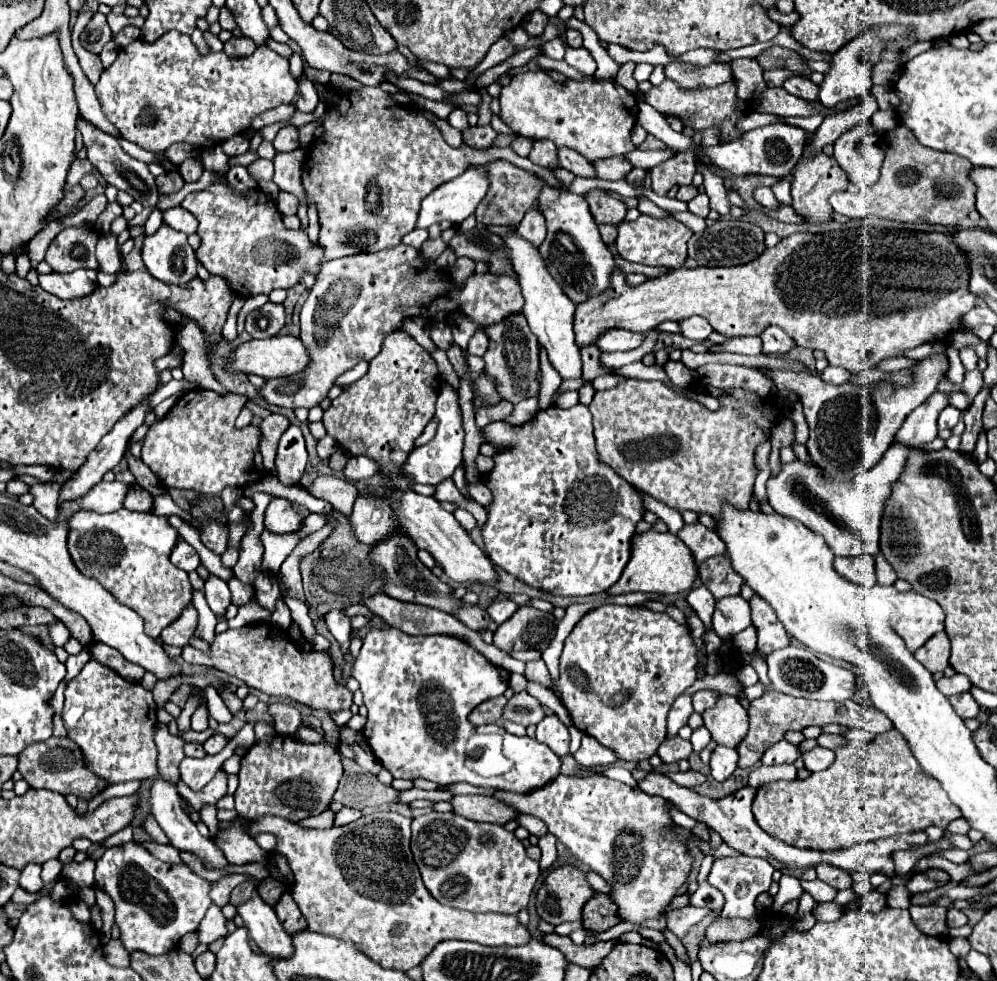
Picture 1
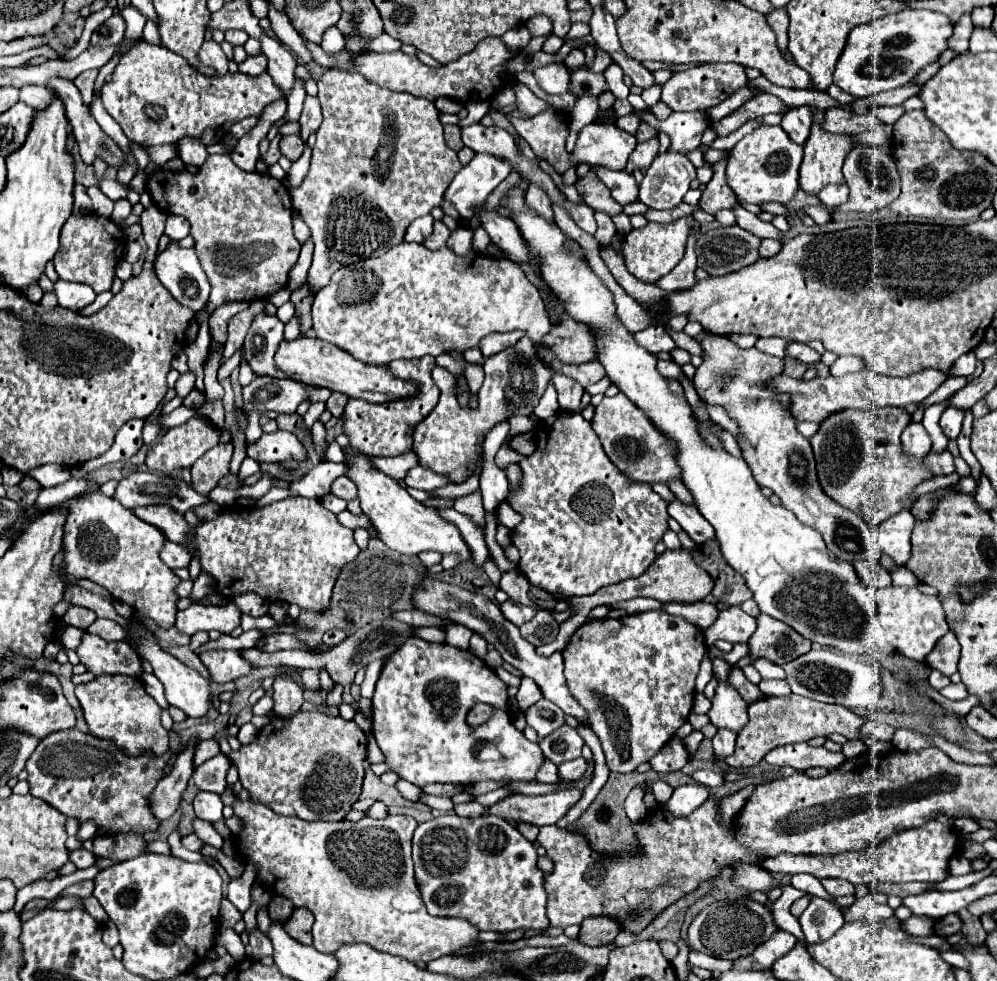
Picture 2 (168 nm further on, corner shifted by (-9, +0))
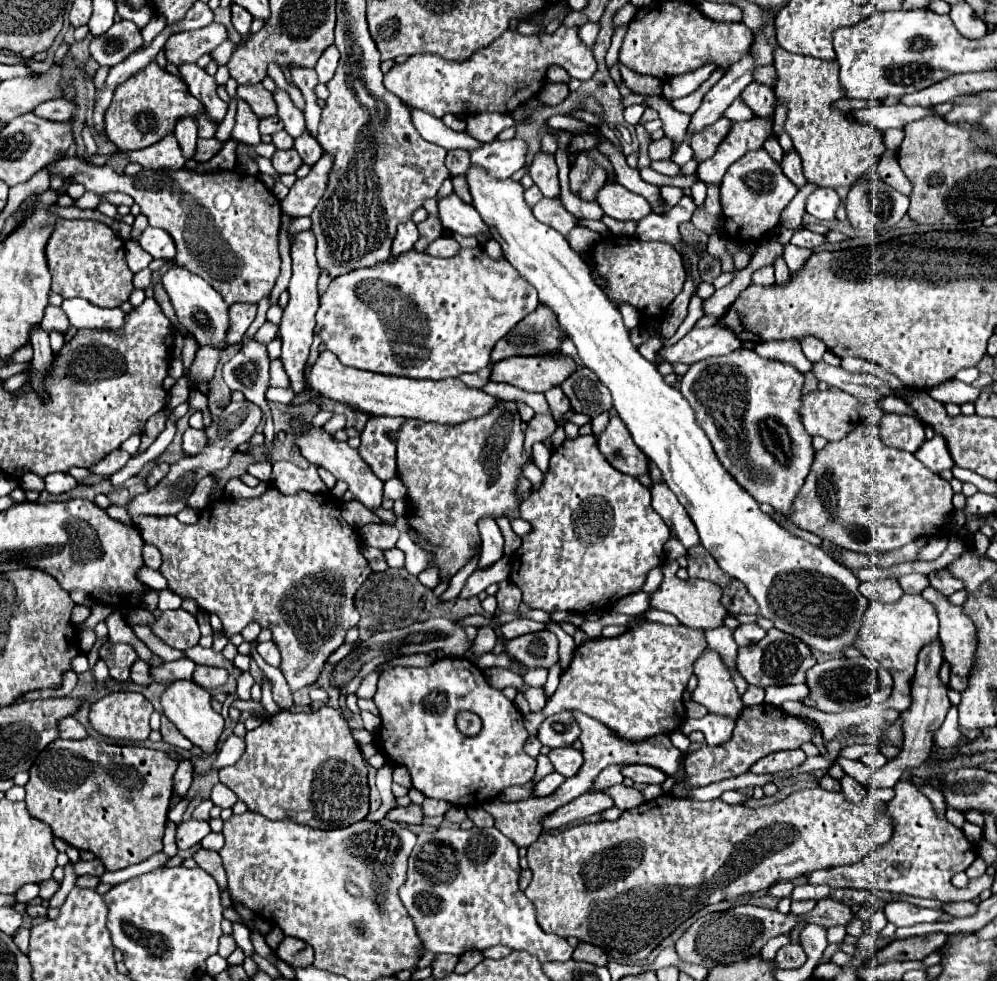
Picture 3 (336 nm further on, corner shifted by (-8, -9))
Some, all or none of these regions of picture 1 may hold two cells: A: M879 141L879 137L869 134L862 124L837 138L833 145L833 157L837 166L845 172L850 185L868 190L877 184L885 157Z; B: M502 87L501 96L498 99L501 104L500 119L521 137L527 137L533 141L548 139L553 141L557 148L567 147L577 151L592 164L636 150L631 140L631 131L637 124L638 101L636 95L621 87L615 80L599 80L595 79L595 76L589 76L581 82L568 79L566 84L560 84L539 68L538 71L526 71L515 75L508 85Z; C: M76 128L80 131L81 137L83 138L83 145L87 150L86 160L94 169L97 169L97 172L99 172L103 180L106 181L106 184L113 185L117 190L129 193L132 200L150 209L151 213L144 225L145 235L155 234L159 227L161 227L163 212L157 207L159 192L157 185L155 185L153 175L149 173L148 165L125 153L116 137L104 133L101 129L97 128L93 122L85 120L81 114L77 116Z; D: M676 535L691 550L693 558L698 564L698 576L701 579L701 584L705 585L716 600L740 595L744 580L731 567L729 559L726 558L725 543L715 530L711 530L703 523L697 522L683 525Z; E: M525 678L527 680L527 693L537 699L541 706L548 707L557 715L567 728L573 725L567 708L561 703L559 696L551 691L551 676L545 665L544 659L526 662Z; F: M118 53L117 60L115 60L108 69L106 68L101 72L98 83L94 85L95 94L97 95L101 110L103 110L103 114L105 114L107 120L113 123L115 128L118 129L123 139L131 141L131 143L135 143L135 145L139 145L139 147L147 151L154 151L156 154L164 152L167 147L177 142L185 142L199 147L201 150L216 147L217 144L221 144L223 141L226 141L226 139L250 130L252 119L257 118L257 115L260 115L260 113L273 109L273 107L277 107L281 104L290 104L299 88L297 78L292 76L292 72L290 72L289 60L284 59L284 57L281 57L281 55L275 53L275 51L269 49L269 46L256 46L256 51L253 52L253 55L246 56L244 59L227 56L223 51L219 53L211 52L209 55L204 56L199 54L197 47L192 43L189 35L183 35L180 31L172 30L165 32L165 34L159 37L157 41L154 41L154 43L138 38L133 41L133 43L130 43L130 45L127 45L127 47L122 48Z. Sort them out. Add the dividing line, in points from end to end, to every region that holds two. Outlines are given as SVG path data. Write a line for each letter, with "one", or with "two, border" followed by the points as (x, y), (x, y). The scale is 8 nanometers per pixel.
A: one
B: one
C: one
D: two, border (725, 555), (716, 554), (705, 558), (698, 564)
E: two, border (526, 679), (530, 678), (550, 688)
F: one

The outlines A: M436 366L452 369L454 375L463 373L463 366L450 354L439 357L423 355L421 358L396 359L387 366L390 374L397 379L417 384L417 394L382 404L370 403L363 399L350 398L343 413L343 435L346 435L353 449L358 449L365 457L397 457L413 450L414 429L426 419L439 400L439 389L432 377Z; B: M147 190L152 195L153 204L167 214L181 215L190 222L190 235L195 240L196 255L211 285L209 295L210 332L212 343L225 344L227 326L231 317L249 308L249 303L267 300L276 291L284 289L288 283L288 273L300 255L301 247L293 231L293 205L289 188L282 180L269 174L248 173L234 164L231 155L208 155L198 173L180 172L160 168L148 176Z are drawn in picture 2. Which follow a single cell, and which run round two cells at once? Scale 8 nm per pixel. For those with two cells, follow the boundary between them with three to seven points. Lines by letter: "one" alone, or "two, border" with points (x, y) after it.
A: one
B: two, border (248, 304), (245, 301), (223, 302), (211, 312)

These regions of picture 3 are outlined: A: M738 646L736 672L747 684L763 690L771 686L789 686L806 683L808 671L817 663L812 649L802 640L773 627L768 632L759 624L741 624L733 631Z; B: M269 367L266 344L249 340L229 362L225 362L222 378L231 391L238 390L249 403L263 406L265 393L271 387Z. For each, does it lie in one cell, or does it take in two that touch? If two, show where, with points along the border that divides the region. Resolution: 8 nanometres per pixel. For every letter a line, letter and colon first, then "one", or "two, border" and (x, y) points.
A: two, border (767, 632), (762, 639), (738, 647)
B: one

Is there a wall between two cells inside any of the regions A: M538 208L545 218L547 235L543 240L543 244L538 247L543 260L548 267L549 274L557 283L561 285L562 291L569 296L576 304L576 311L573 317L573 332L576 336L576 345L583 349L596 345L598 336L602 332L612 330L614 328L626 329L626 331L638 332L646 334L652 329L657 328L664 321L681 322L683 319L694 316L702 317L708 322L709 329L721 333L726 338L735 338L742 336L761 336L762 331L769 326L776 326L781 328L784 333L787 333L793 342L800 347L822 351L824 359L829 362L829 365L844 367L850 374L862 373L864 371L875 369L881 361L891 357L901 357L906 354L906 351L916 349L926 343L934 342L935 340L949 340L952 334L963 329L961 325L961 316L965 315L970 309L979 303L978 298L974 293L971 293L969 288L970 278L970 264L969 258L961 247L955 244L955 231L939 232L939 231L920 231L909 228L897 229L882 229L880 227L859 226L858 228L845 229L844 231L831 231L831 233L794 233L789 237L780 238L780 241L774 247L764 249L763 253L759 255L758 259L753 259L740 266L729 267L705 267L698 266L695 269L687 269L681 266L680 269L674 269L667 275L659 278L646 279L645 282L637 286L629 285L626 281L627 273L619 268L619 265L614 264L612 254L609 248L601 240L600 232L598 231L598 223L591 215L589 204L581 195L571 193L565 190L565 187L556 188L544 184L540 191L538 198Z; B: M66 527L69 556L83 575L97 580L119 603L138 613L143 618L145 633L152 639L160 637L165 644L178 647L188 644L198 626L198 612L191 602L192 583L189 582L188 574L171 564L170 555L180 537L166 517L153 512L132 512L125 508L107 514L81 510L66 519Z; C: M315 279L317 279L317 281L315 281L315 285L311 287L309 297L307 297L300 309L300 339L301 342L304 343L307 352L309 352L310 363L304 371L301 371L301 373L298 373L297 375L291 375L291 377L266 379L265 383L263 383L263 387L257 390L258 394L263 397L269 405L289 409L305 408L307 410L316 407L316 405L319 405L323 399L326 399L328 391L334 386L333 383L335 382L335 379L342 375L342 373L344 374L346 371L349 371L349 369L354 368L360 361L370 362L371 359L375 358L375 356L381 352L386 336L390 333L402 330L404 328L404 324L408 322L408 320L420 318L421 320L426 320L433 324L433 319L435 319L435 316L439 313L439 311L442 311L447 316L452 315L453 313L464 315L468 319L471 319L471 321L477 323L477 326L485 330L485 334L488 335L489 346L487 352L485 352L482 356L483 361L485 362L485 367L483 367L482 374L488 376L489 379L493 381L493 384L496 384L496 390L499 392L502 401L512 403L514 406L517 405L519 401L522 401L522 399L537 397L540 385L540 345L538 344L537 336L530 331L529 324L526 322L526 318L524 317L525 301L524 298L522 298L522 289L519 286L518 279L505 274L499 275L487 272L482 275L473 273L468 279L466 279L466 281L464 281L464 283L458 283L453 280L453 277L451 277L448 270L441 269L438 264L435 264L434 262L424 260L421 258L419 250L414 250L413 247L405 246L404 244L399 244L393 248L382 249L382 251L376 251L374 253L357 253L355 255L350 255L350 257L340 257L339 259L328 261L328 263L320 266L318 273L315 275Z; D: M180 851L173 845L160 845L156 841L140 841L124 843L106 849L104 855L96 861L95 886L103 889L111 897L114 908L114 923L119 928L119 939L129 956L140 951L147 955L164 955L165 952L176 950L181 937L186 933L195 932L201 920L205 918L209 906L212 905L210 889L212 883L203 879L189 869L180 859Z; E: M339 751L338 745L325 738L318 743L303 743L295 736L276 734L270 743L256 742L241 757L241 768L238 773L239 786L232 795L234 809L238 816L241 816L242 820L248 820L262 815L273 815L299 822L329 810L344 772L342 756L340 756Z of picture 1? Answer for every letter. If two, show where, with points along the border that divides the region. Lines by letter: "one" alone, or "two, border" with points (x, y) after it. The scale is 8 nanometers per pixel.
A: two, border (614, 264), (607, 288), (602, 293), (595, 294), (576, 304)
B: two, border (191, 604), (184, 608), (179, 616), (159, 634), (160, 636)
C: two, border (523, 314), (511, 314), (483, 328)
D: two, border (139, 843), (164, 862), (182, 862)
E: one

